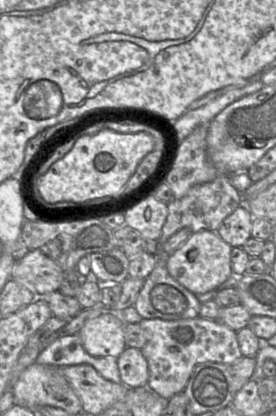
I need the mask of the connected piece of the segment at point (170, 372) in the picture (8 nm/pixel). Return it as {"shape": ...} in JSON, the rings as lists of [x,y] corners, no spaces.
{"shape":[[[197,317],[170,321],[155,318],[142,319],[139,325],[147,337],[146,345],[140,349],[148,363],[147,387],[166,400],[184,391],[197,364],[232,363],[243,356],[237,339],[237,331],[218,320]]]}

